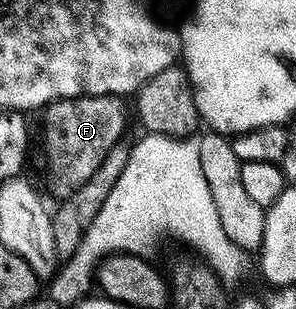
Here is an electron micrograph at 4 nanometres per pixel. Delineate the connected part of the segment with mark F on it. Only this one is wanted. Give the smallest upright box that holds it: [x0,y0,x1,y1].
[37,95,127,201]

